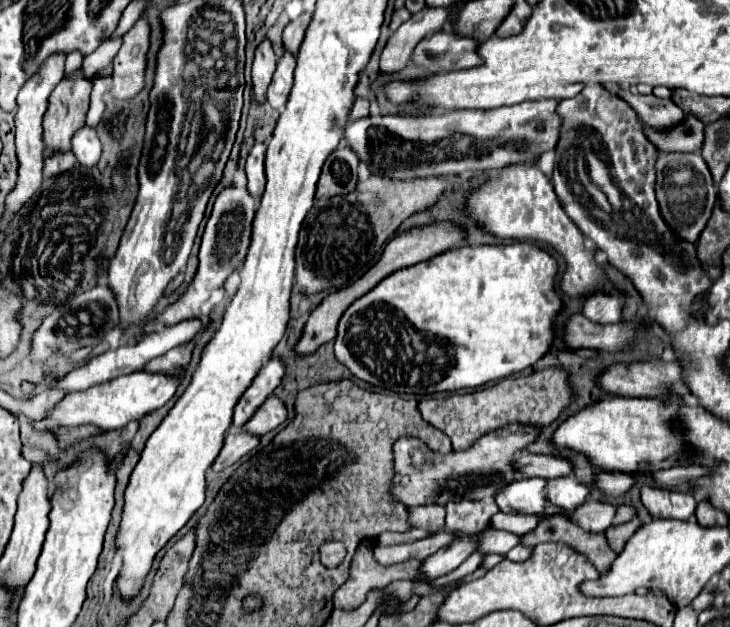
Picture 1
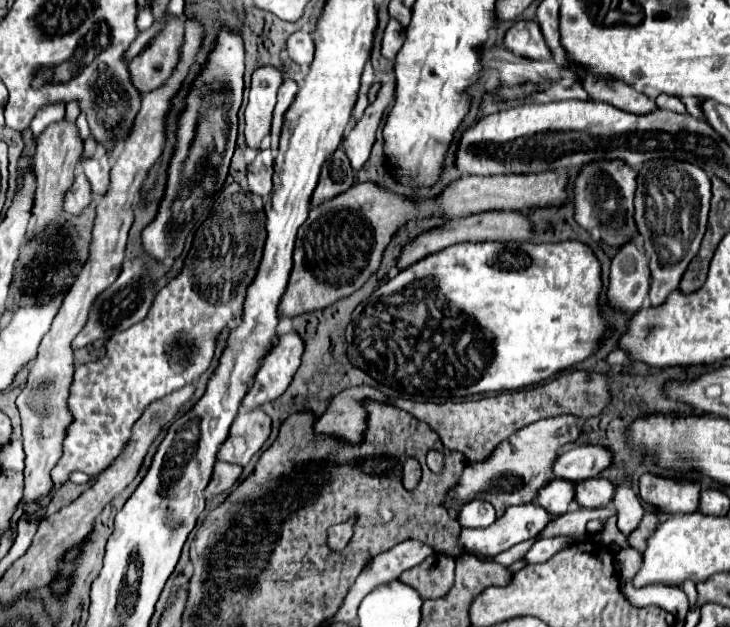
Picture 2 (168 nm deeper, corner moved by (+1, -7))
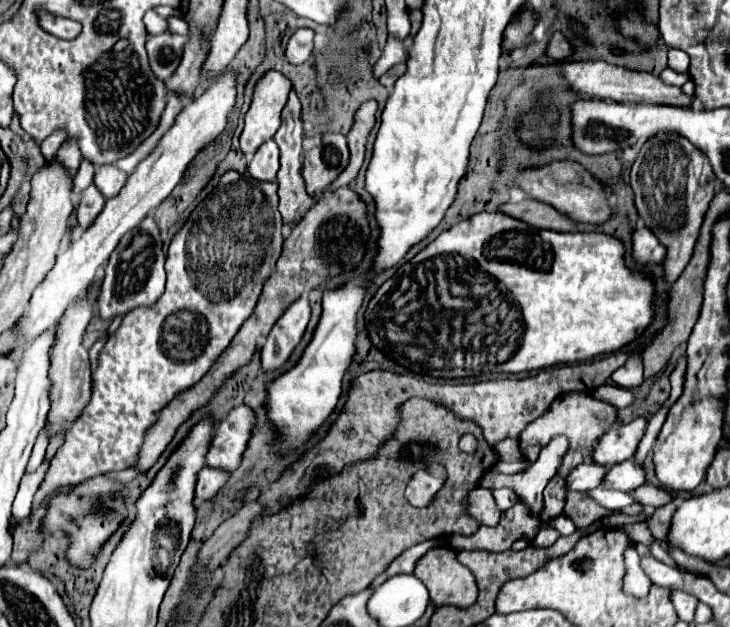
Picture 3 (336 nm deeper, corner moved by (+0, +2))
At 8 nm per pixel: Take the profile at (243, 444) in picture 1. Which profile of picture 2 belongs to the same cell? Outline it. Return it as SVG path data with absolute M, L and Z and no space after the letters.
M217 462L211 482L207 486L207 496L215 496L219 492L229 490L235 484L235 480L239 478L239 474L241 474L241 466L231 464L231 462Z

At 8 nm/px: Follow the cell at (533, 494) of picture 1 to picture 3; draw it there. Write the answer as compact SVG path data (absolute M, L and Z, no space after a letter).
M586 461L586 463L578 465L576 469L572 469L566 483L568 483L570 491L590 491L590 489L596 489L598 485L602 485L606 473L608 473L606 465Z

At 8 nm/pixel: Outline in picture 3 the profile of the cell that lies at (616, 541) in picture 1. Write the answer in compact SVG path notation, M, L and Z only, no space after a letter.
M668 503L660 509L656 509L656 513L652 515L652 519L648 521L648 527L652 531L652 535L660 541L664 541L668 537L668 525L672 521L672 513L676 511L676 503Z

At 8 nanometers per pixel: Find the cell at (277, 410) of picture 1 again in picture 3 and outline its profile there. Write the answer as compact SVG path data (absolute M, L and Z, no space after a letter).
M246 405L234 407L222 421L218 421L206 455L206 465L214 469L234 471L240 465L254 421L254 411Z

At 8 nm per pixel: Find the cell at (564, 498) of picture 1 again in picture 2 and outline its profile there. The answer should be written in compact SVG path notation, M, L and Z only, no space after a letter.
M589 478L575 484L575 502L581 508L603 508L611 502L615 486L605 478Z

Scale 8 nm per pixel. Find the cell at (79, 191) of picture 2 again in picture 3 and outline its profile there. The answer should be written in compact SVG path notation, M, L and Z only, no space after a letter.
M90 185L80 199L80 207L78 207L78 223L82 229L88 229L92 225L92 221L100 215L100 209L104 209L104 195Z

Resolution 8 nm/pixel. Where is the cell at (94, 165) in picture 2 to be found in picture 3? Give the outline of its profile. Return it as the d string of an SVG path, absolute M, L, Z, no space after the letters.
M102 165L102 167L96 167L94 185L108 199L108 197L116 197L116 193L120 193L120 189L126 185L126 179L128 179L128 175L124 171L120 171L116 165Z

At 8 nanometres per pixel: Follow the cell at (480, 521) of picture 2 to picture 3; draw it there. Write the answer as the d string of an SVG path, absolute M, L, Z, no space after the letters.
M496 489L494 491L494 497L496 497L496 503L498 503L498 507L502 509L502 511L506 511L506 509L510 509L512 505L516 505L516 503L520 503L520 497L516 495L516 491L512 491L512 489Z

